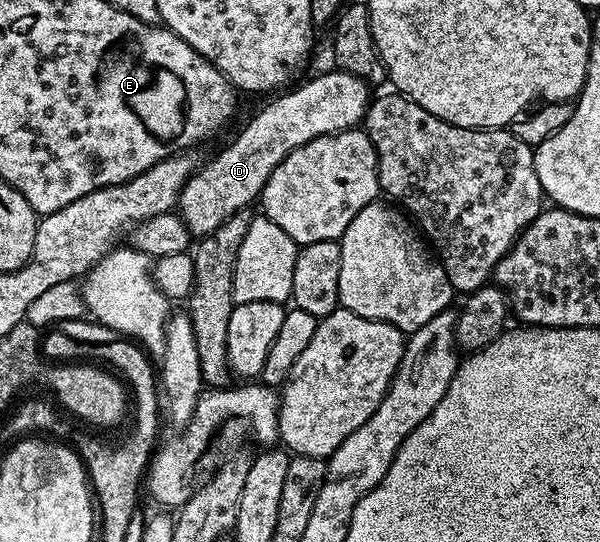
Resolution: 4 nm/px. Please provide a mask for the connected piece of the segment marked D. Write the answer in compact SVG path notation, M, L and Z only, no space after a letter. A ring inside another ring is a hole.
M331 69L315 79L307 81L303 87L291 86L281 93L275 94L271 103L266 103L250 119L250 124L219 153L215 159L210 159L206 164L199 166L191 175L190 180L184 185L184 189L178 198L177 214L188 225L191 236L201 237L210 235L228 217L232 217L237 211L245 211L251 205L250 202L261 196L268 177L272 177L272 169L292 153L300 145L308 145L321 135L331 135L334 131L349 131L357 128L366 118L366 110L372 102L372 88L360 77L352 77L352 73Z

